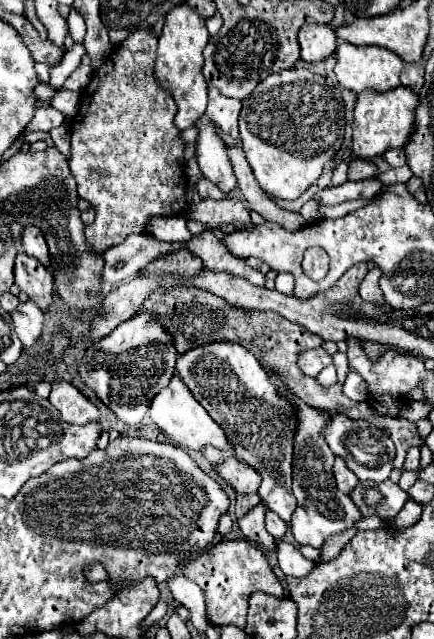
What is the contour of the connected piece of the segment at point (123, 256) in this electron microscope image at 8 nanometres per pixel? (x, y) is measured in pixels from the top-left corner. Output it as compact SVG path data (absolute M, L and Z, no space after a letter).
M136 234L128 236L120 246L114 246L104 252L104 286L116 286L122 284L126 278L134 276L140 268L144 268L150 260L156 260L158 256L184 248L184 242L162 242L154 236Z

